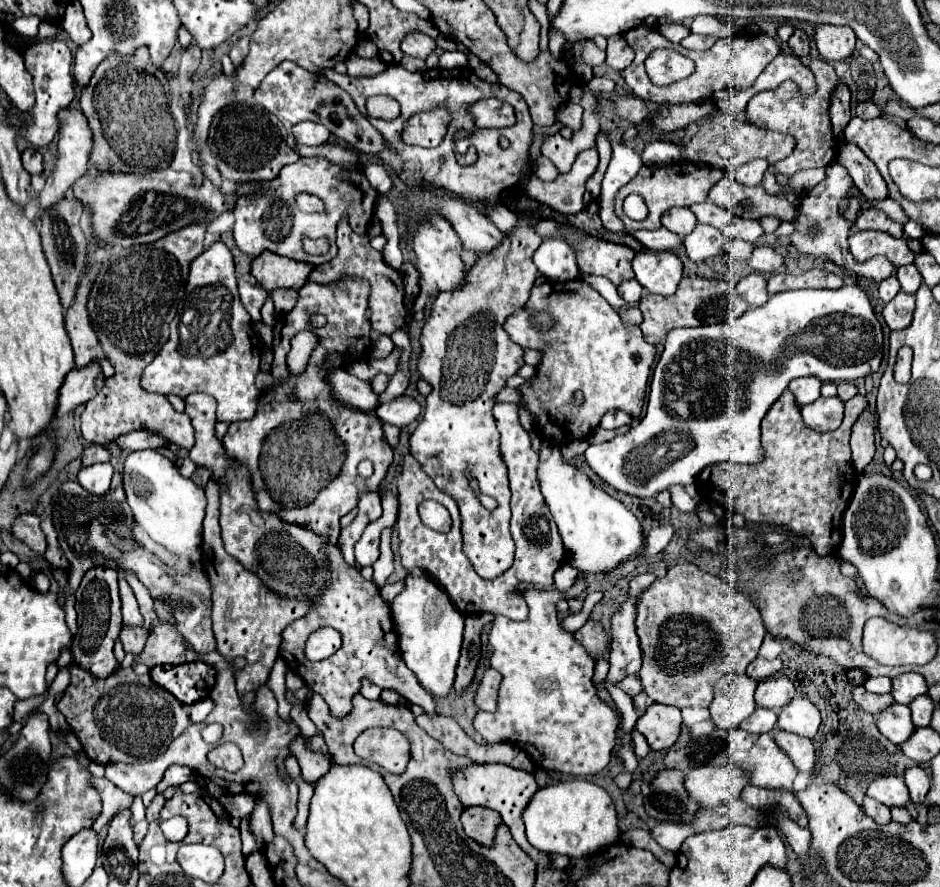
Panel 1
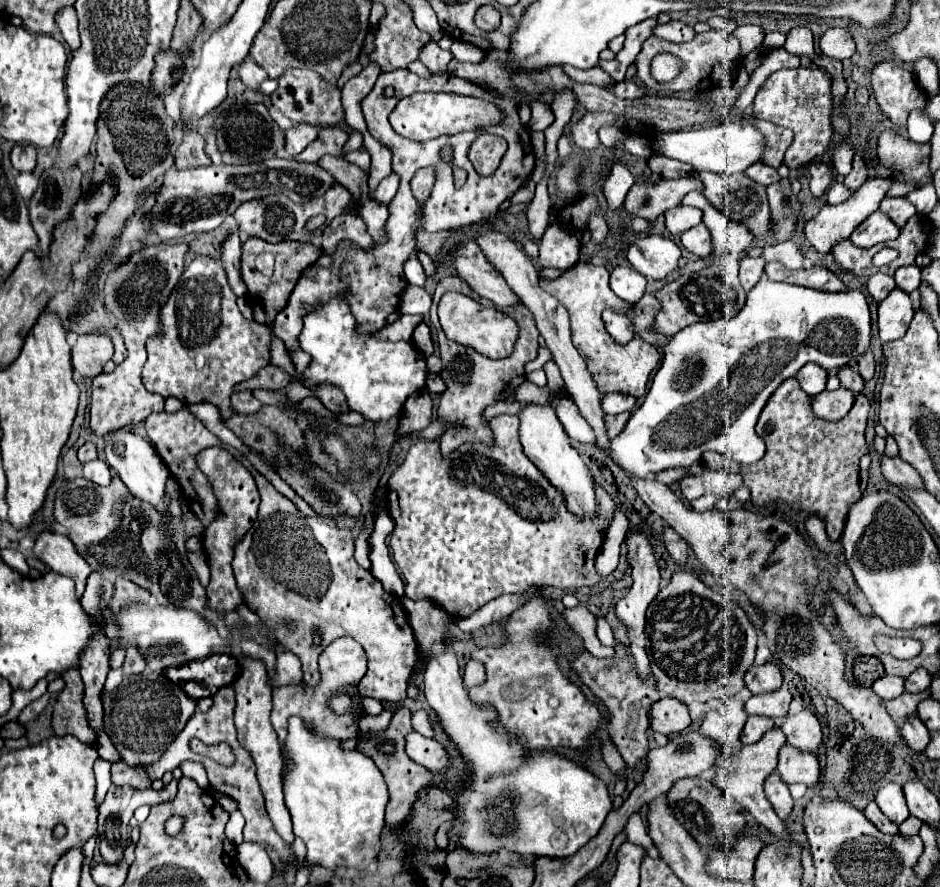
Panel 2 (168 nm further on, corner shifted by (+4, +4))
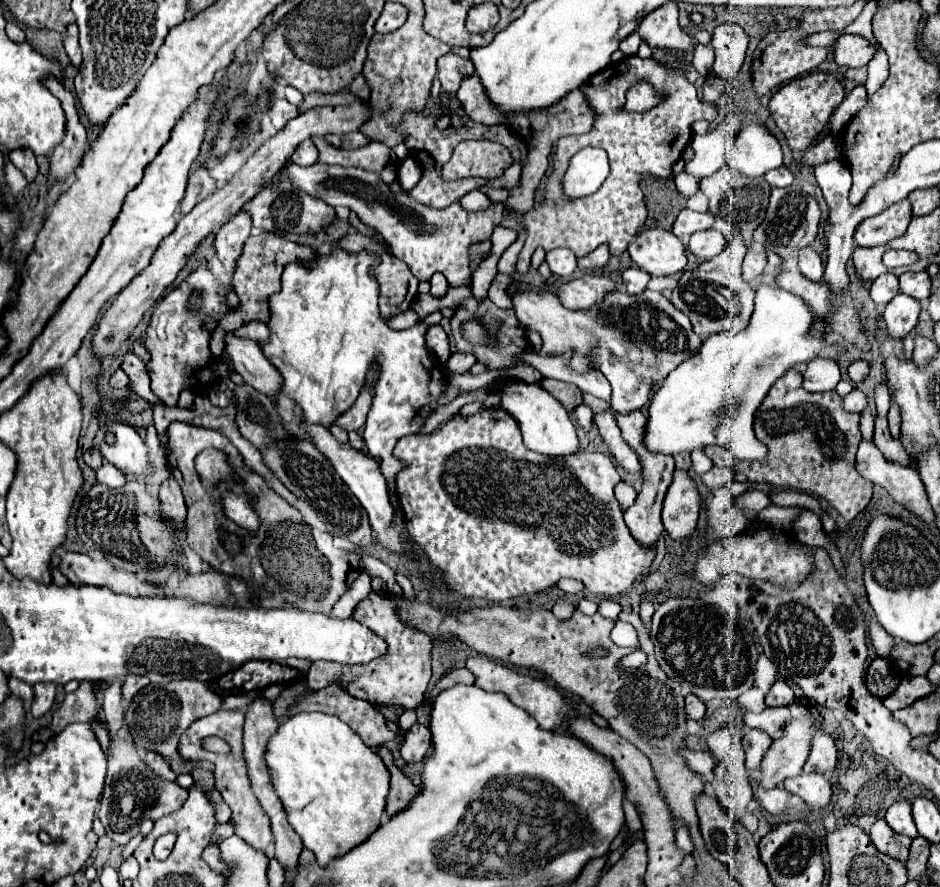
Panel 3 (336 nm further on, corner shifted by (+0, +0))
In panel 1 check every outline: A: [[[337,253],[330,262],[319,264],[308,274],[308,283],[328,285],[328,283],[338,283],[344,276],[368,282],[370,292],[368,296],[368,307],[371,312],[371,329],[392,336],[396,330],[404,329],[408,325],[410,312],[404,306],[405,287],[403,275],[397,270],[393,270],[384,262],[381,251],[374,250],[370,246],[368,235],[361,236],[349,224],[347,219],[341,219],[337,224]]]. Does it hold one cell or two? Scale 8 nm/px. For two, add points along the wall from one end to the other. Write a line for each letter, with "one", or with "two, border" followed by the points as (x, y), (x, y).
A: one

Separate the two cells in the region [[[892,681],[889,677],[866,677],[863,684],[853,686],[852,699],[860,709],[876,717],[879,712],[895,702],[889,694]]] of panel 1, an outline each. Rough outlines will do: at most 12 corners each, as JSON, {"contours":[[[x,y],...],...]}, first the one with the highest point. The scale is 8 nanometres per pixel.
{"contours":[[[866,677],[861,684],[867,692],[891,692],[889,677]],[[862,685],[851,695],[860,709],[876,717],[895,702],[891,694],[873,694]]]}

